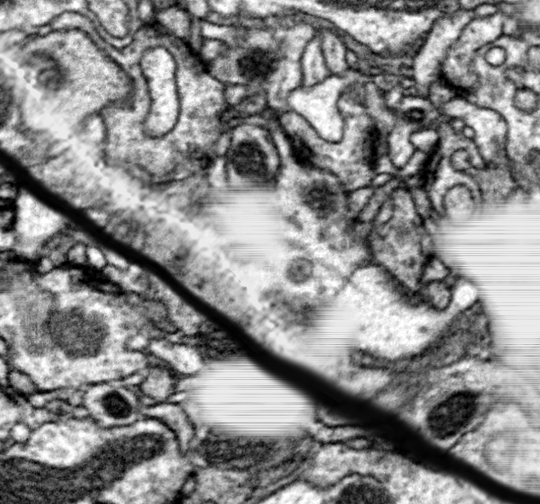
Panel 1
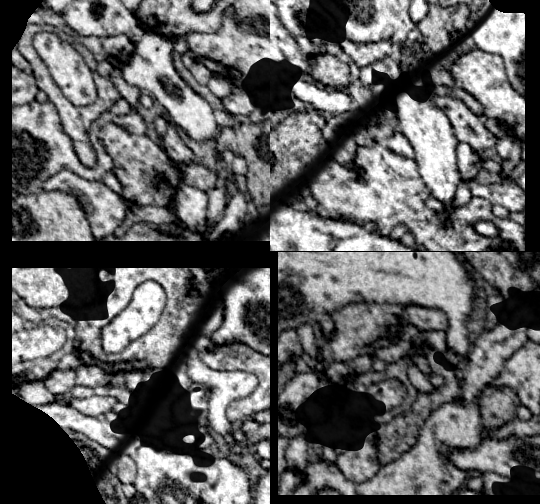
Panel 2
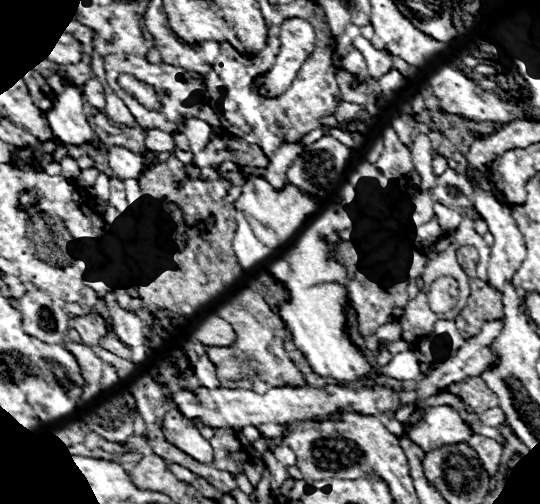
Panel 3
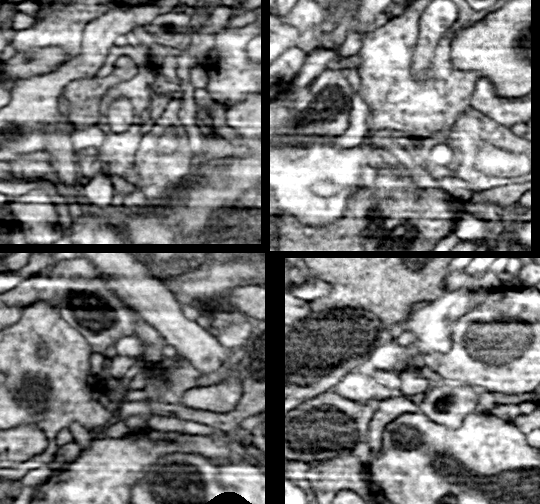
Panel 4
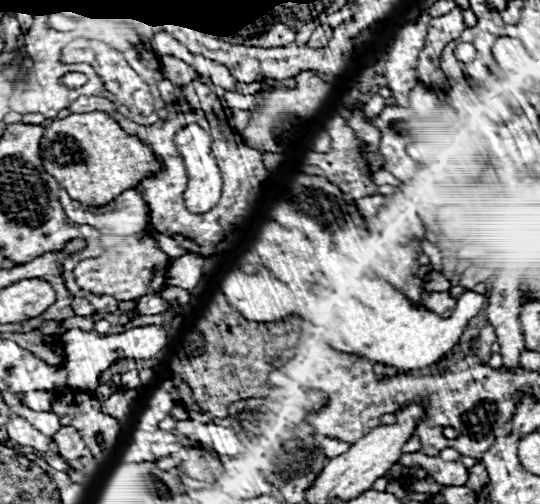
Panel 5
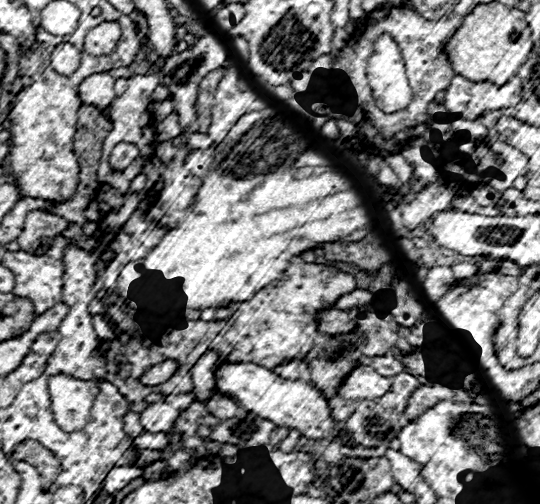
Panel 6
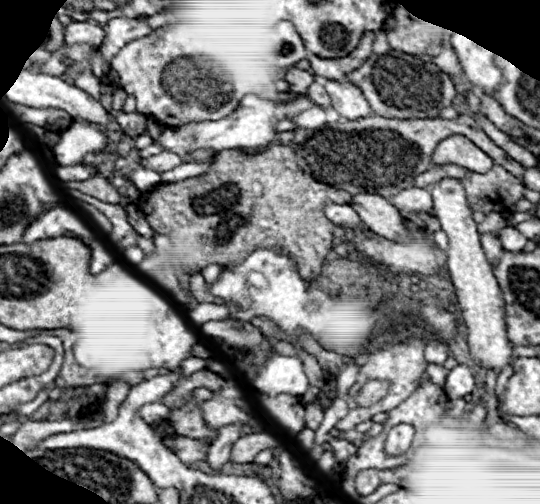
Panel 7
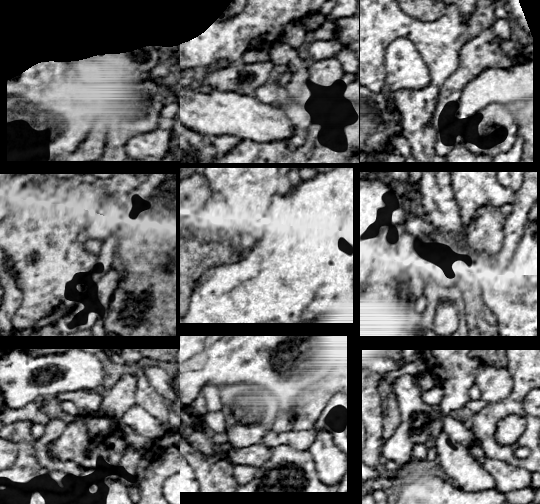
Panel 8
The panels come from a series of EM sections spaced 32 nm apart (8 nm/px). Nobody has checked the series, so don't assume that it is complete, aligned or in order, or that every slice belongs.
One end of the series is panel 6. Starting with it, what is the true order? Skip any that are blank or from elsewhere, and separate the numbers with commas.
6, 8, 2, 5, 1, 3, 4, 7

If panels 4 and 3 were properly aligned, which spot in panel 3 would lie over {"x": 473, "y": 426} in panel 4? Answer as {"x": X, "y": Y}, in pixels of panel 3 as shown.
{"x": 11, "y": 318}

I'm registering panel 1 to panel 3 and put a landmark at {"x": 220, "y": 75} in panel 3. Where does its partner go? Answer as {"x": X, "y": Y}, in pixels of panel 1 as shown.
{"x": 118, "y": 141}

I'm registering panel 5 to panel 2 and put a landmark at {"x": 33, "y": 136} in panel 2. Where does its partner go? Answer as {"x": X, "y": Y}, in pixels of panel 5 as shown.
{"x": 23, "y": 225}

